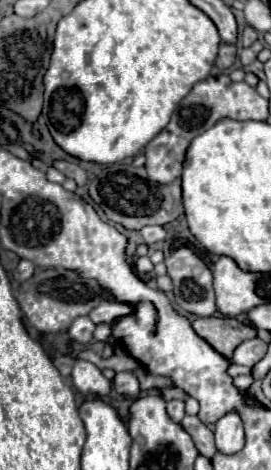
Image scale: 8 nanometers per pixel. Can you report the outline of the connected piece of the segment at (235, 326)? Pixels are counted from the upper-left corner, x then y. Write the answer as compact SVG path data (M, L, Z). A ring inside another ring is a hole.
M205 317L191 321L193 331L203 337L217 353L231 359L235 347L255 337L255 329L229 317Z

